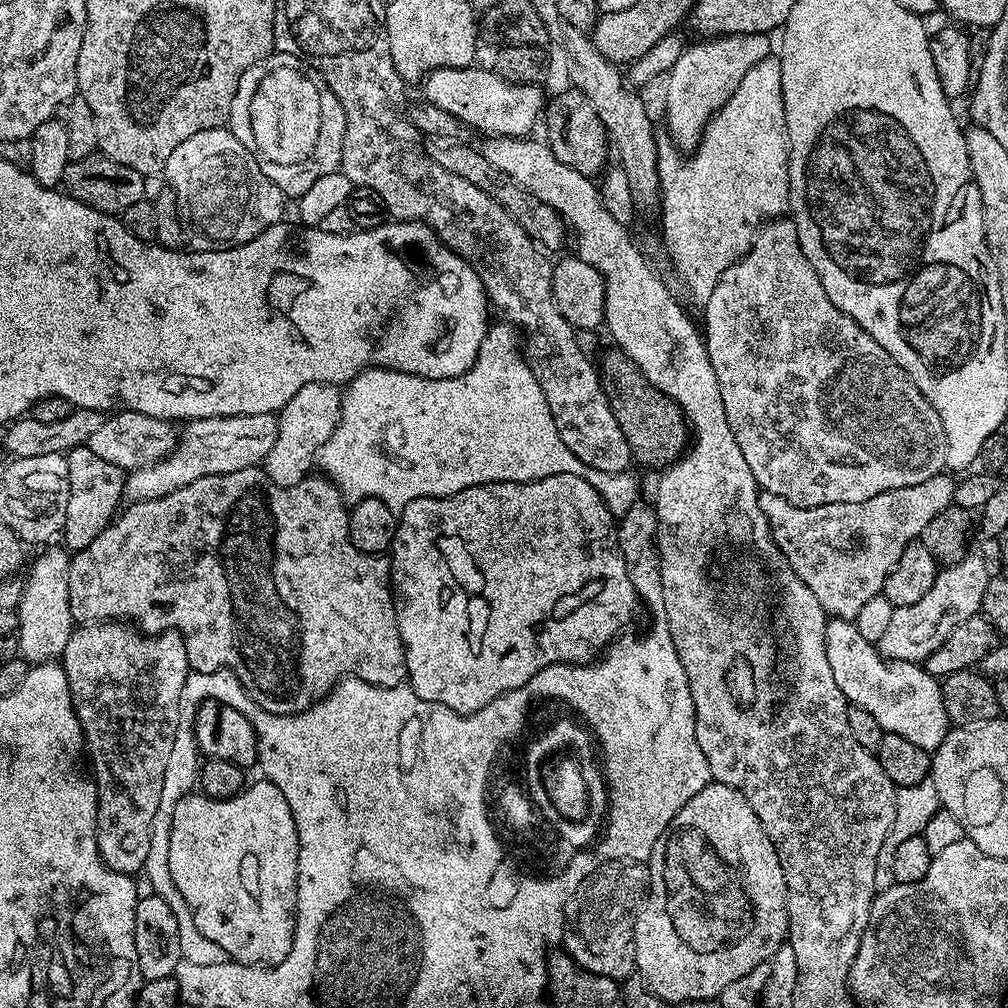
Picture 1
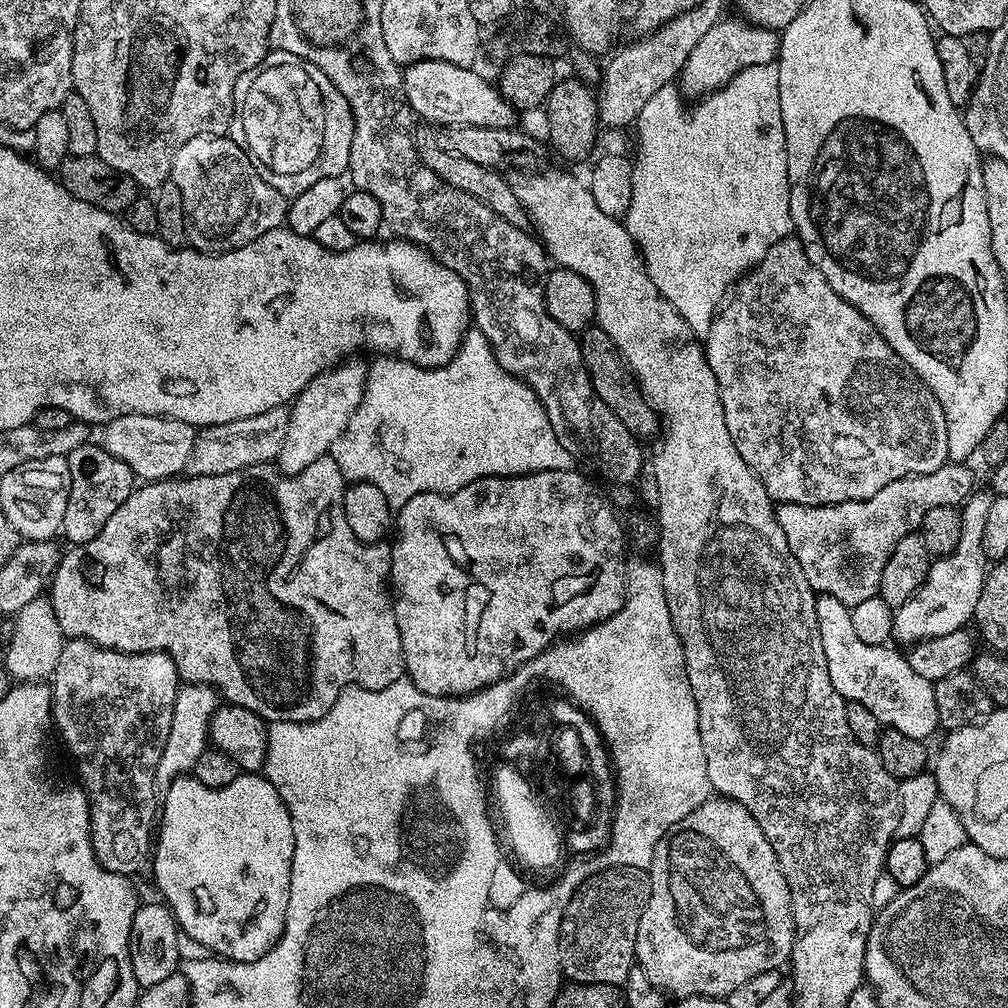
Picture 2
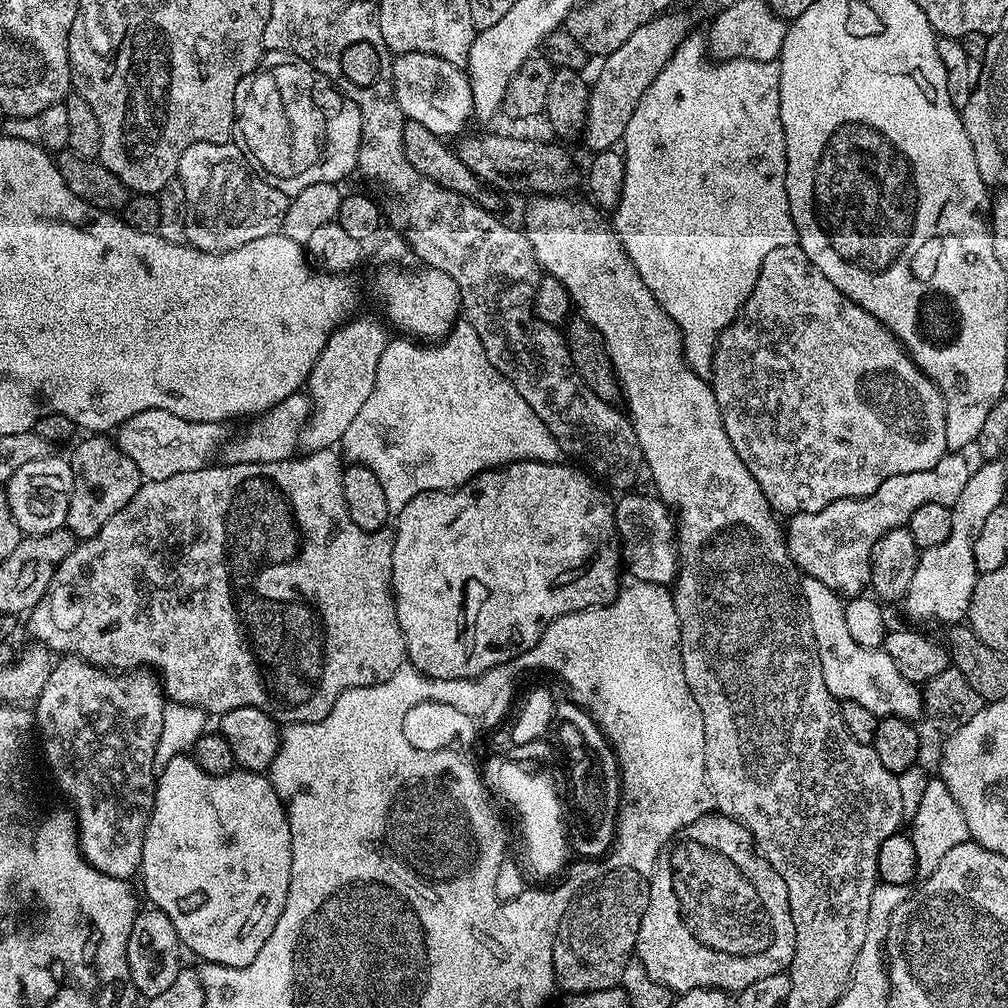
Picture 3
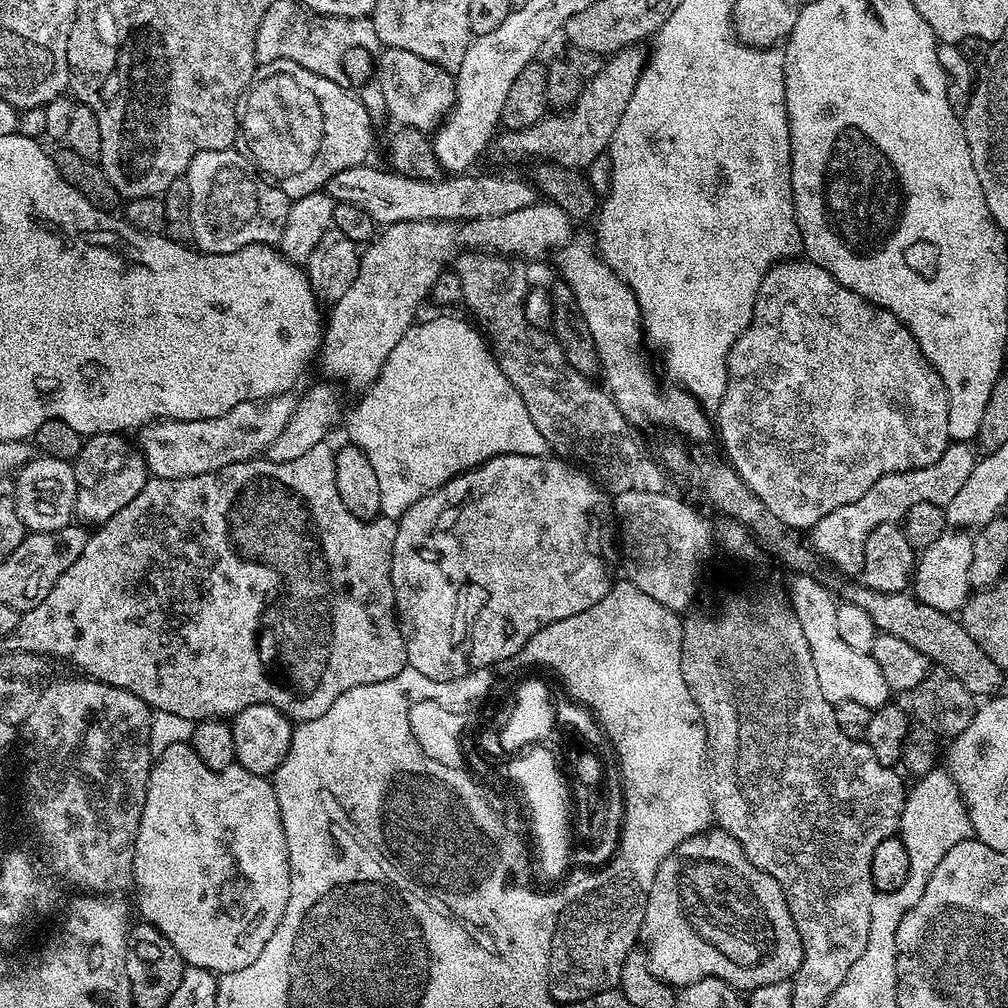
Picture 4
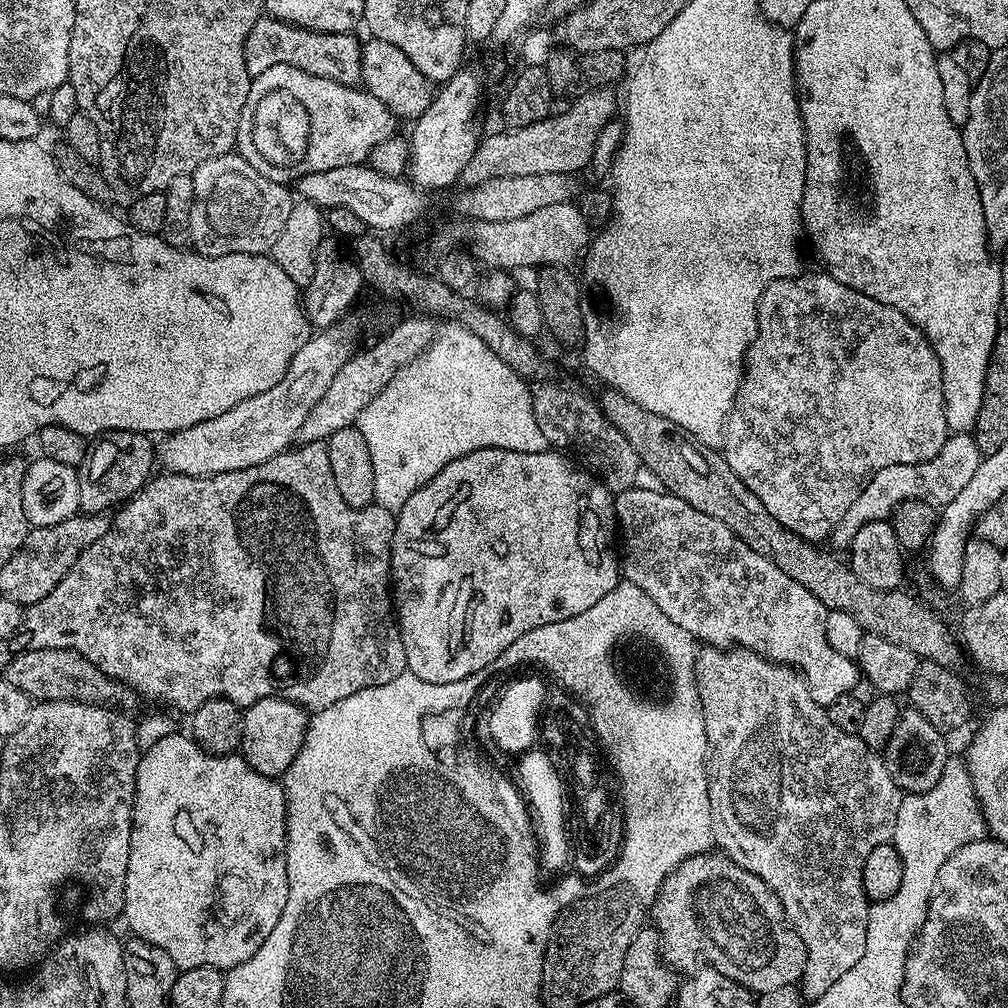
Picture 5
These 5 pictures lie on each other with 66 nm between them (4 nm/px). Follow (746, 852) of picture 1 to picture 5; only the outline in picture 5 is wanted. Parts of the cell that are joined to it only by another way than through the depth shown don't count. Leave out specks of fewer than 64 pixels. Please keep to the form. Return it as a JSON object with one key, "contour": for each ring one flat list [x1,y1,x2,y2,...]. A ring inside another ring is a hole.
{"contour":[[709,850,697,856,687,856,687,858,673,870,671,876,665,880,664,887,659,889,657,896,660,897,657,898,656,905,650,908,650,916,651,919,652,916,656,919,656,921,654,921,654,927,656,931,660,933,662,959,669,968,680,974,691,974,701,966,713,968,722,974,726,974,726,978,738,982,753,994,763,994,770,990,782,990,782,986,799,985,802,974,806,970,806,945,802,942,802,938,799,934,792,928,790,921,788,921,788,915,784,912,782,902,778,902,774,890,770,890,770,886,766,886,766,882,762,882,762,878,750,874,750,870,742,870,742,866,738,866,738,862,734,862,729,856,724,855,723,852,719,850]]}

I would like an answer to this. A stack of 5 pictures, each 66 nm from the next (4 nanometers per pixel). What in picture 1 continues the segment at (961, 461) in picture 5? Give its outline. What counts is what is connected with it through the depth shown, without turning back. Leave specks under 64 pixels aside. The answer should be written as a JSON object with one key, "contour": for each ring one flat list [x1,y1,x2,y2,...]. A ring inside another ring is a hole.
{"contour":[[941,474,926,478,926,482,918,482,918,486,886,490,874,498,866,498,866,502,842,502,813,508,799,508,786,502,786,498,778,494,761,491,760,505,766,514,778,550,782,550,798,578,802,578,802,582,806,582,806,586,814,590,814,598,818,598,825,613,838,620,855,621,858,610,862,610,862,606,866,606,870,598,883,593,886,578,890,570,898,566,902,550,921,539,933,518,954,503,956,486,955,479,951,480,948,474]]}

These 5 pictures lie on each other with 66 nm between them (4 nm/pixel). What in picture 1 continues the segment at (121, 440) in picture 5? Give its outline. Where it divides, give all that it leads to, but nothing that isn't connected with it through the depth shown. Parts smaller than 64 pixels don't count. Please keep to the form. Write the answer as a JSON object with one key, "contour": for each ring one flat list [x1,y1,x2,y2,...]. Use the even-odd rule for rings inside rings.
{"contour":[[87,446,72,448,66,455,70,494,66,502,62,544,69,553,74,553,90,546,90,542,94,542,94,538,98,538,98,534,102,534,102,530,106,530,112,523,124,500,126,472,125,469,114,466,114,462,98,458,98,454,94,454,94,450]]}

